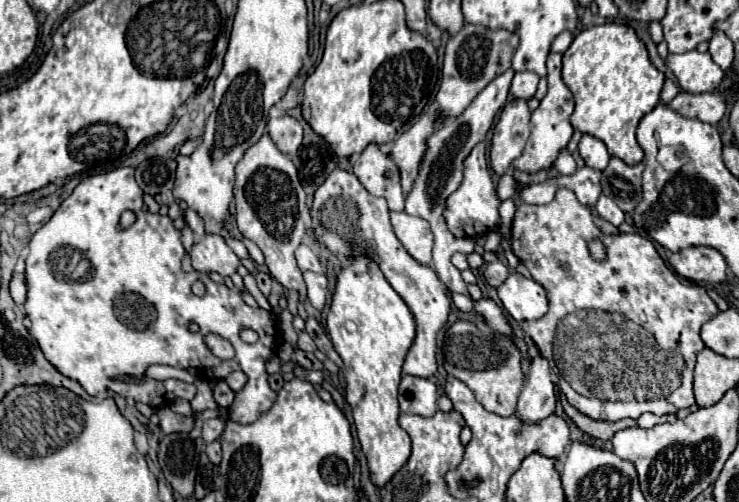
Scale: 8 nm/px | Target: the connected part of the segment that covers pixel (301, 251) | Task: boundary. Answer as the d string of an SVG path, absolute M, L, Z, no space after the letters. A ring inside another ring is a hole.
M302 242L298 248L296 248L296 260L298 260L298 268L300 270L312 270L312 272L324 272L322 270L322 264L316 256L316 252L306 244Z

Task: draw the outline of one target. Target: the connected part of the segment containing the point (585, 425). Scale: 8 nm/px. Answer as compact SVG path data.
M560 394L560 402L562 402L562 406L564 406L564 412L574 420L574 424L576 424L582 432L586 432L586 434L590 434L590 436L594 436L594 438L600 438L600 440L610 440L618 430L638 426L636 420L632 420L632 418L624 418L624 420L618 420L618 422L592 420L592 418L588 418L588 416L580 414L574 406L570 406L564 394Z

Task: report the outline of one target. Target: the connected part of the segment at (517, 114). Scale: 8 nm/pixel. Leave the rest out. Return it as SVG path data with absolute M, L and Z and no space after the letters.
M512 100L504 106L492 134L490 146L490 166L502 176L508 172L510 164L522 154L524 144L530 136L530 108L526 100Z

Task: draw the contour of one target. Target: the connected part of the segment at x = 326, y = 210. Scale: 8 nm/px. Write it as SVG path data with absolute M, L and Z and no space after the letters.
M334 170L326 182L316 190L312 204L312 230L316 240L326 244L326 248L340 256L352 256L368 252L376 258L382 274L390 286L402 296L416 318L416 338L404 362L404 374L430 378L436 372L436 336L446 326L452 300L448 298L446 286L438 280L432 268L420 266L396 238L390 212L384 198L368 194L360 180L346 170Z

